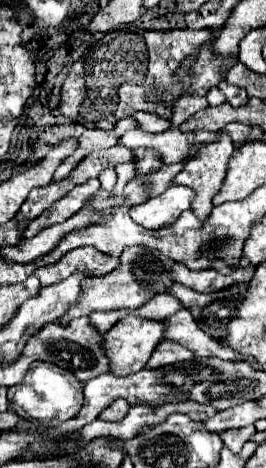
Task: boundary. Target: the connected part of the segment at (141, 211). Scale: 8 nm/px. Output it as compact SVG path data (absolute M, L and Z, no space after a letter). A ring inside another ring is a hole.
M174 184L164 194L156 196L144 204L132 206L130 216L144 228L162 228L162 226L174 222L184 210L188 210L192 200L194 200L192 188Z

